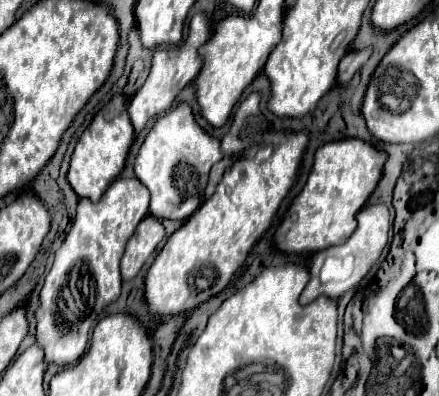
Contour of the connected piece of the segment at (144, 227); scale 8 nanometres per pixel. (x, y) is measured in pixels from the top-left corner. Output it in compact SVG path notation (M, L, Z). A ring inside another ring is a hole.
M146 216L138 224L138 228L136 228L134 236L130 238L126 252L122 256L122 266L120 266L122 280L132 280L140 272L140 268L146 264L146 260L156 250L156 246L160 244L162 238L164 238L162 222L154 216Z

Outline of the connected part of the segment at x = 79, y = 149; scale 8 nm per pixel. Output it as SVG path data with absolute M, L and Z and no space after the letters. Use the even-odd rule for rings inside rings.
M116 94L110 98L110 102L94 116L94 120L88 124L84 134L80 136L68 168L68 182L78 194L78 198L90 198L92 202L100 200L104 190L112 180L116 180L124 168L130 144L134 138L134 128L130 124L130 116L126 112L126 98L122 94ZM108 112L112 112L112 118L108 118Z

